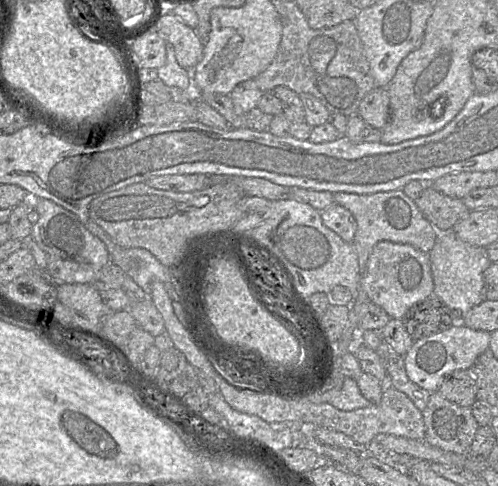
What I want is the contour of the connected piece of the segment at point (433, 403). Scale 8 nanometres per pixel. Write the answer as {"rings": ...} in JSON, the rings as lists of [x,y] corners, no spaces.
{"rings":[[[433,392],[422,416],[428,444],[444,451],[469,455],[470,446],[480,427],[471,408],[460,406]]]}

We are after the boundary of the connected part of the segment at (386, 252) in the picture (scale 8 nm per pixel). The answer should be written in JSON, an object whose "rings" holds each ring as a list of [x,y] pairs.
{"rings":[[[376,243],[360,277],[360,289],[366,299],[380,306],[390,318],[401,319],[415,303],[433,295],[434,284],[428,254],[405,243]]]}

